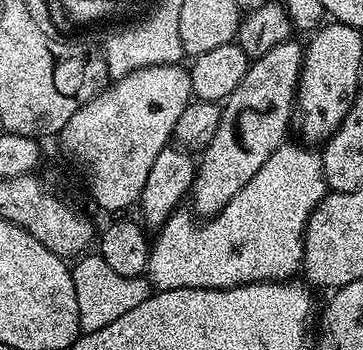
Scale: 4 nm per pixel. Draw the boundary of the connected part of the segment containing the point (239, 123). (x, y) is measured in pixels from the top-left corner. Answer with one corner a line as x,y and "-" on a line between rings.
296,39
278,43
278,47
270,47
266,55
255,58
249,64
240,86
223,101
221,122
218,123
218,129
209,145
202,150
204,158
199,158
196,178
192,184
190,209
197,218
217,217
222,207
226,207
226,203
230,203
230,199
234,199
234,195
238,195
238,191
242,191
246,183
250,183
250,179
254,179
254,175
262,171
262,163
266,163
266,159
270,159
270,155
274,155
274,151
278,151
278,147
285,144
287,137
284,136
288,133
288,124
291,121
293,124
294,121
294,106
298,101
300,71
304,67
305,50
305,46
299,45

